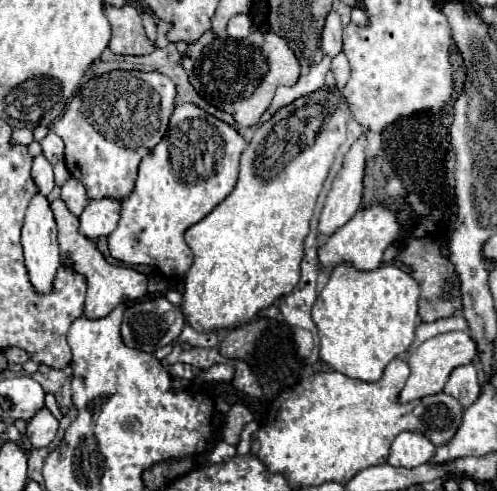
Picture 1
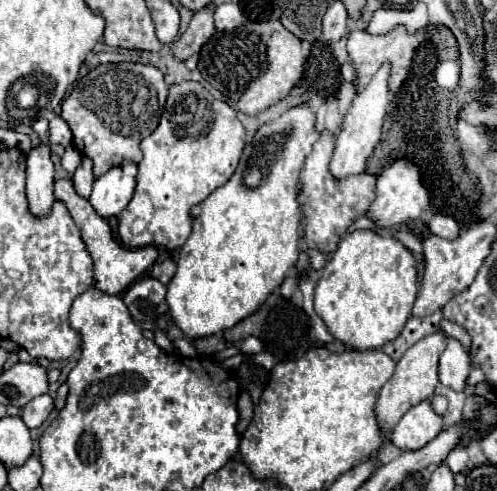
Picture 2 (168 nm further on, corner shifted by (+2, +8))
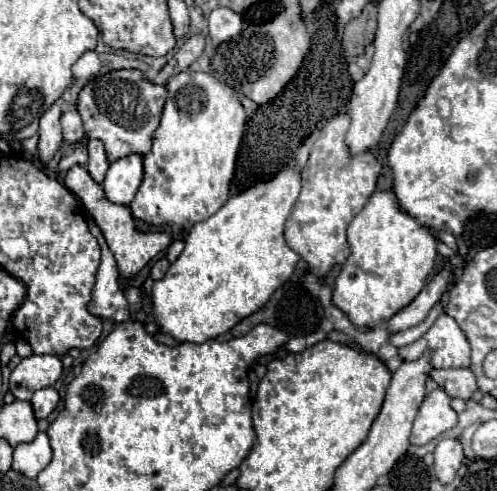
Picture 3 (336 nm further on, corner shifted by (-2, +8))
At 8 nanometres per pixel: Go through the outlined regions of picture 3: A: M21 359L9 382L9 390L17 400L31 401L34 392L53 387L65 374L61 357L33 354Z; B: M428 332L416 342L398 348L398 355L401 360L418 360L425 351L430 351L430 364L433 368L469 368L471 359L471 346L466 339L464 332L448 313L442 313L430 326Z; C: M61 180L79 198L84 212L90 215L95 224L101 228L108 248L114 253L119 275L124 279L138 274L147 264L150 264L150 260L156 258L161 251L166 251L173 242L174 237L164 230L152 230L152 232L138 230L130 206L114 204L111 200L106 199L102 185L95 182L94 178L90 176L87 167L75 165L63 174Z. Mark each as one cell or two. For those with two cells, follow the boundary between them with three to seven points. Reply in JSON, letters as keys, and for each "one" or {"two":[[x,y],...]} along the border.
{"A":"one","B":"one","C":"one"}

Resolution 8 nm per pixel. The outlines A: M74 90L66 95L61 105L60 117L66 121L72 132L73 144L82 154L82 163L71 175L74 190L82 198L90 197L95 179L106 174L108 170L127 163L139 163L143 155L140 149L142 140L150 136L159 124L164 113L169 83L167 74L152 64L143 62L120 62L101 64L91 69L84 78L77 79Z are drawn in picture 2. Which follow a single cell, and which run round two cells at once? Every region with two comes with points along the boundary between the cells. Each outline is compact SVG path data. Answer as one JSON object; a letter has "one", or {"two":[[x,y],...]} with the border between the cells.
{"A":{"two":[[83,157],[85,156],[91,161],[94,179]]}}

